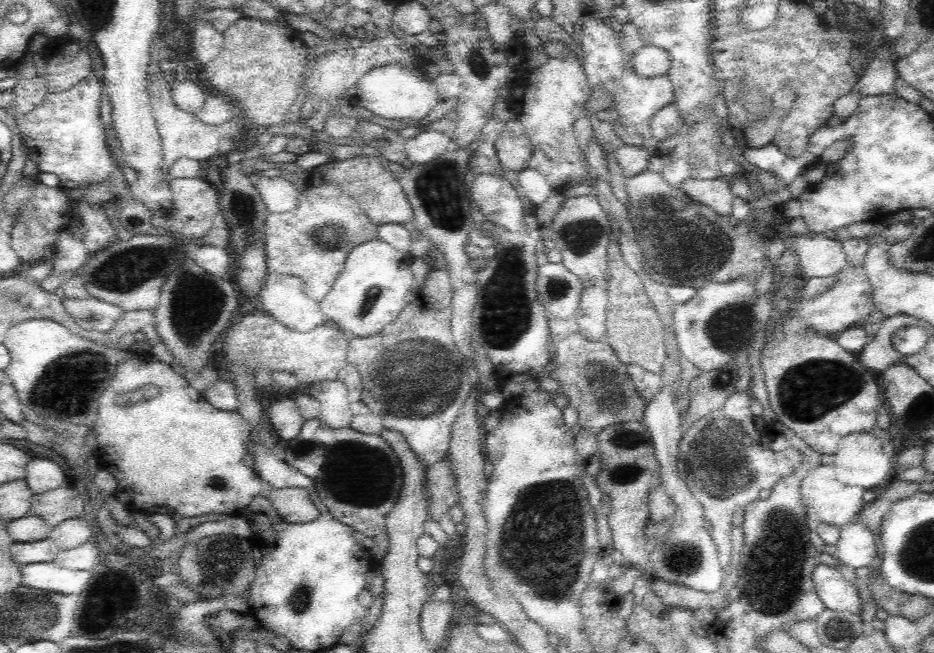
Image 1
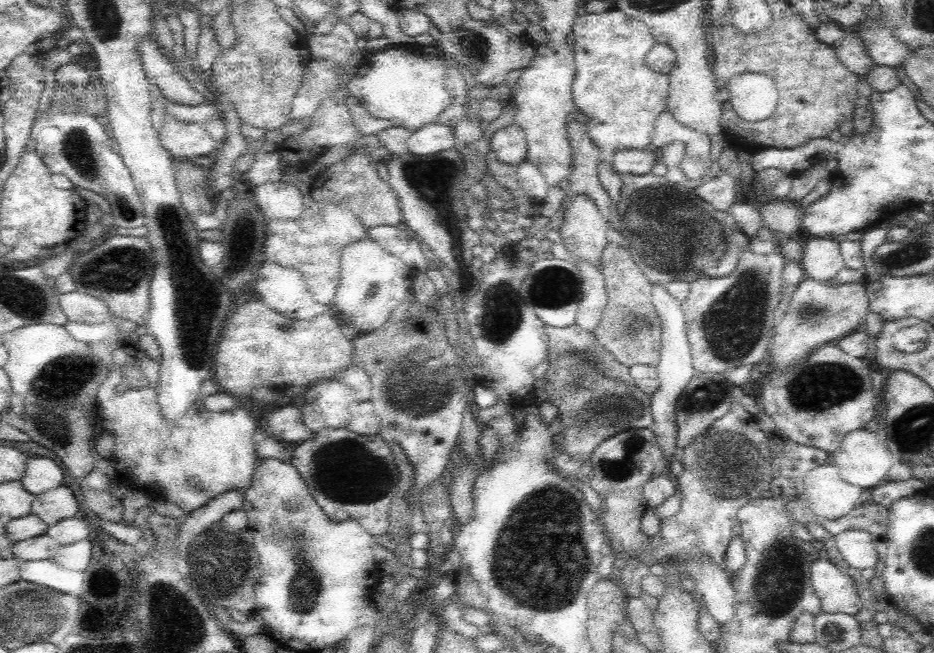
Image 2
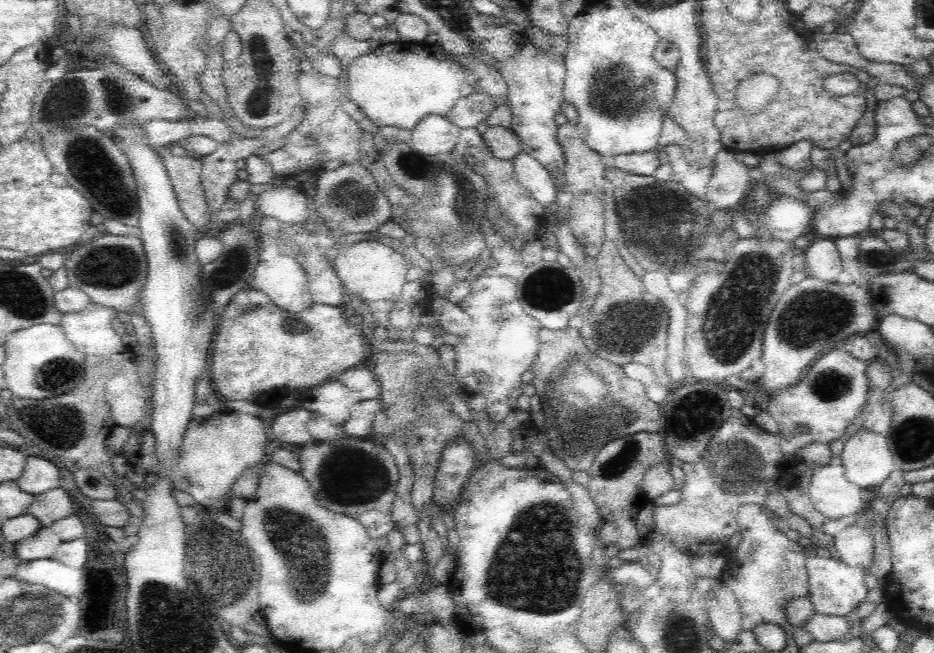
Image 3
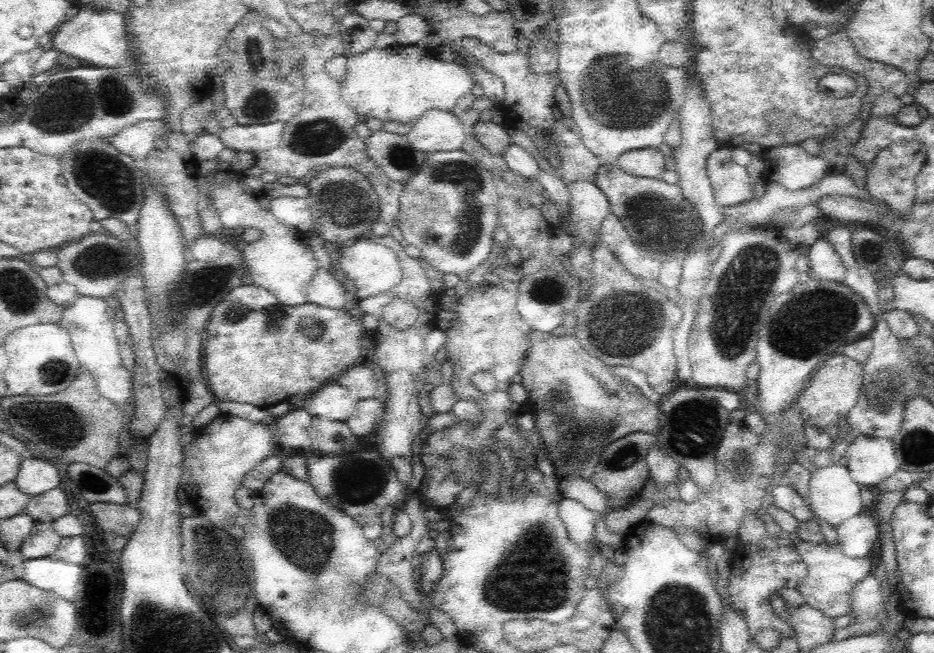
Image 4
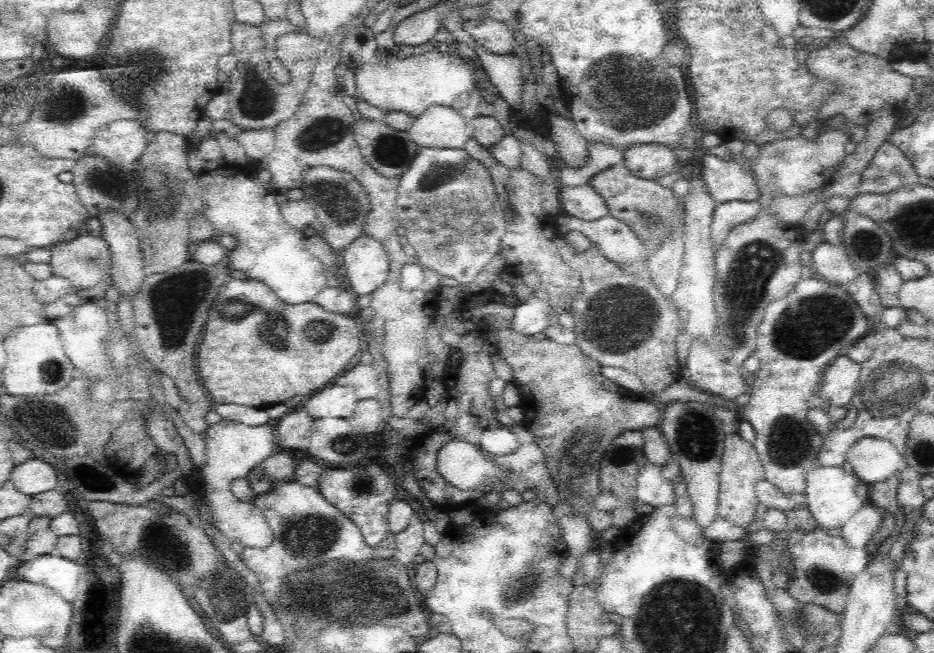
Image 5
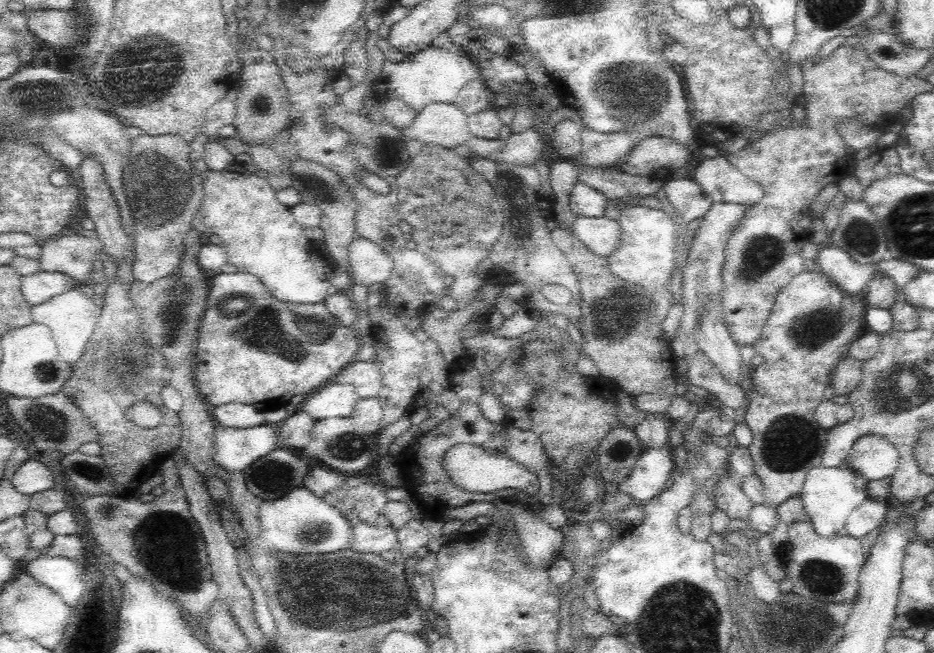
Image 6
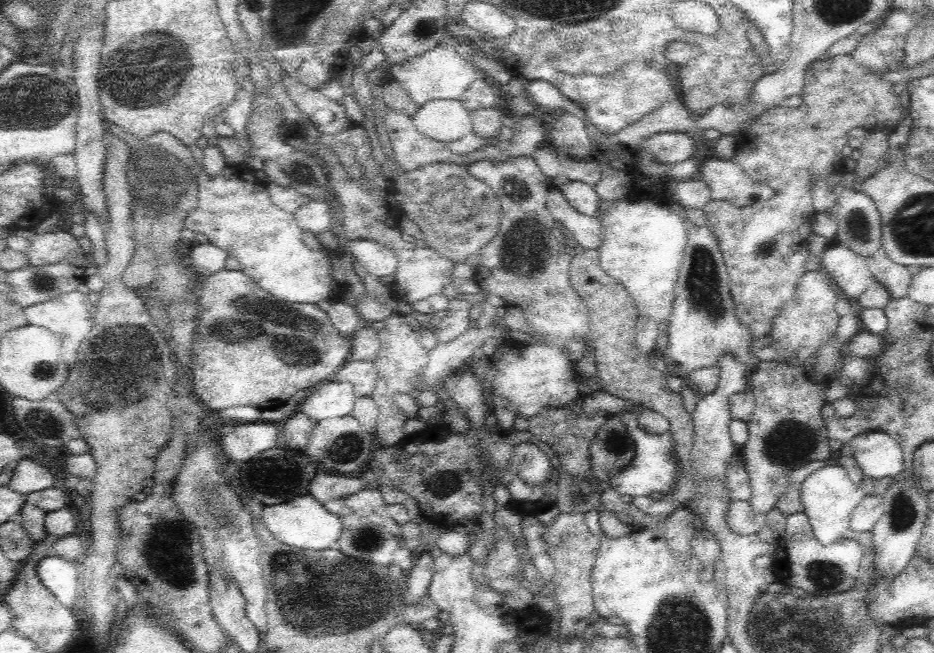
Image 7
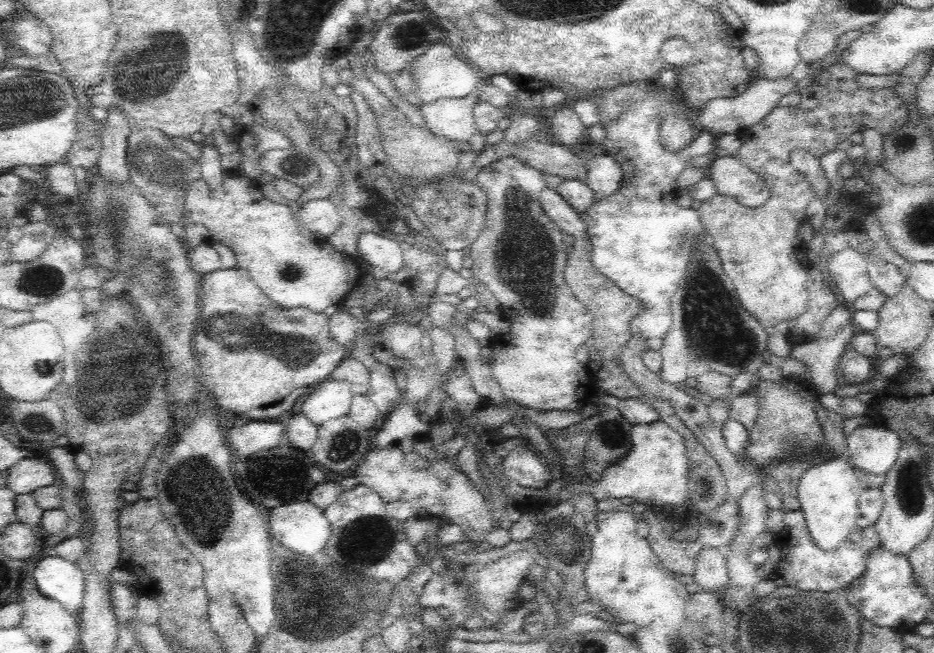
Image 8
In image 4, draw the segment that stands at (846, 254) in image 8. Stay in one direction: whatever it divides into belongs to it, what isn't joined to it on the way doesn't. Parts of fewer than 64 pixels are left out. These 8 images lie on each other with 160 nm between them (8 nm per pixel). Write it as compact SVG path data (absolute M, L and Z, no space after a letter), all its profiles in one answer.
M819 238L808 248L809 274L819 280L841 283L845 280L845 266L826 238Z

